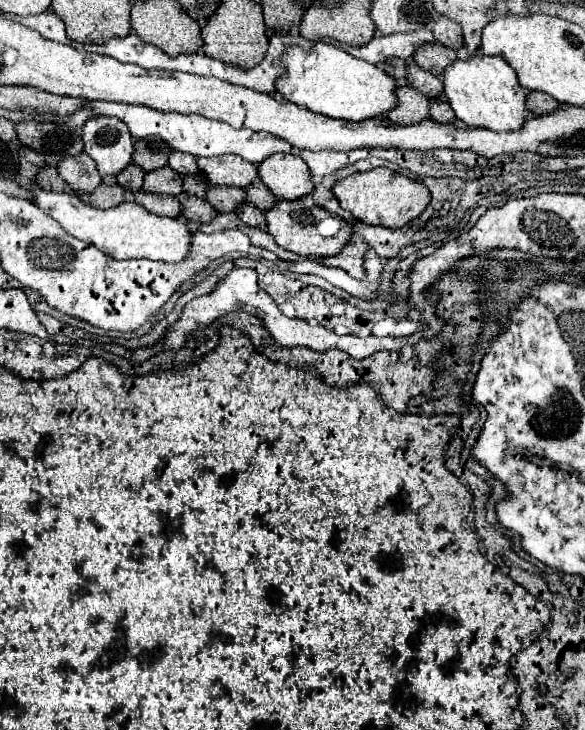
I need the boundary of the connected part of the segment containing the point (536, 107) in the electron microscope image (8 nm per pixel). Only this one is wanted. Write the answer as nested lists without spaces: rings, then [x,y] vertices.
[[[532,91],[532,93],[528,95],[526,107],[528,107],[534,115],[548,115],[548,113],[554,113],[556,109],[560,109],[562,105],[560,105],[556,99],[552,99],[550,95],[546,95],[546,93]]]

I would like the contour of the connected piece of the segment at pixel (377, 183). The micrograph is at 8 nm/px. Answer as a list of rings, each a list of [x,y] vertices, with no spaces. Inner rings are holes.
[[[378,167],[366,173],[354,173],[334,185],[334,195],[340,201],[340,207],[352,213],[358,221],[366,225],[382,225],[390,229],[400,229],[412,219],[416,219],[430,203],[430,191],[424,183],[412,181],[404,175],[392,173],[386,167]]]

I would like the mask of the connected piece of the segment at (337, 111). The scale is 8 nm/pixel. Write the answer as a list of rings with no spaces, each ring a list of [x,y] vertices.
[[[318,41],[310,49],[296,45],[288,47],[282,63],[286,65],[286,75],[276,81],[278,93],[308,111],[328,115],[332,119],[364,121],[386,117],[386,113],[398,103],[396,81],[388,73],[368,61],[348,55],[334,45]]]

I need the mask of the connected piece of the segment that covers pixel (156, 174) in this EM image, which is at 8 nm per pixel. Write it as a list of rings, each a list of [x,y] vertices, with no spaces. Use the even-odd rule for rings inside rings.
[[[162,167],[160,171],[150,171],[144,177],[144,187],[142,189],[146,193],[178,197],[182,193],[182,175],[174,173],[170,167]]]

